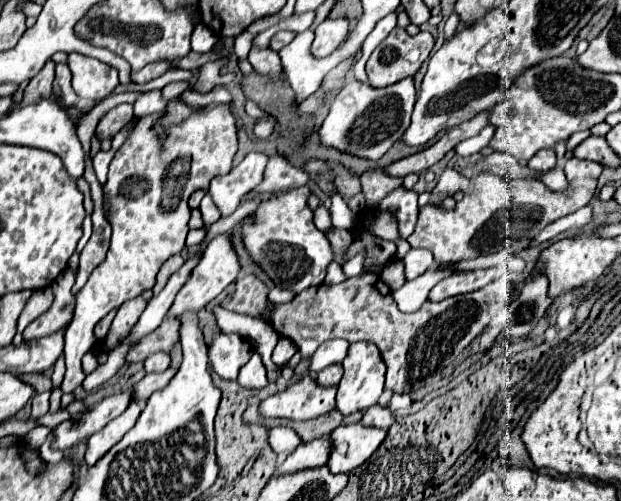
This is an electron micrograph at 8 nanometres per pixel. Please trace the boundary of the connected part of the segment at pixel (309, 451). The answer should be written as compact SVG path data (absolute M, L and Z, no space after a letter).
M330 436L304 442L304 444L300 444L300 446L286 458L286 462L280 466L278 474L292 474L292 472L296 472L296 470L306 470L306 468L324 466L324 464L328 462L330 450L332 450Z

